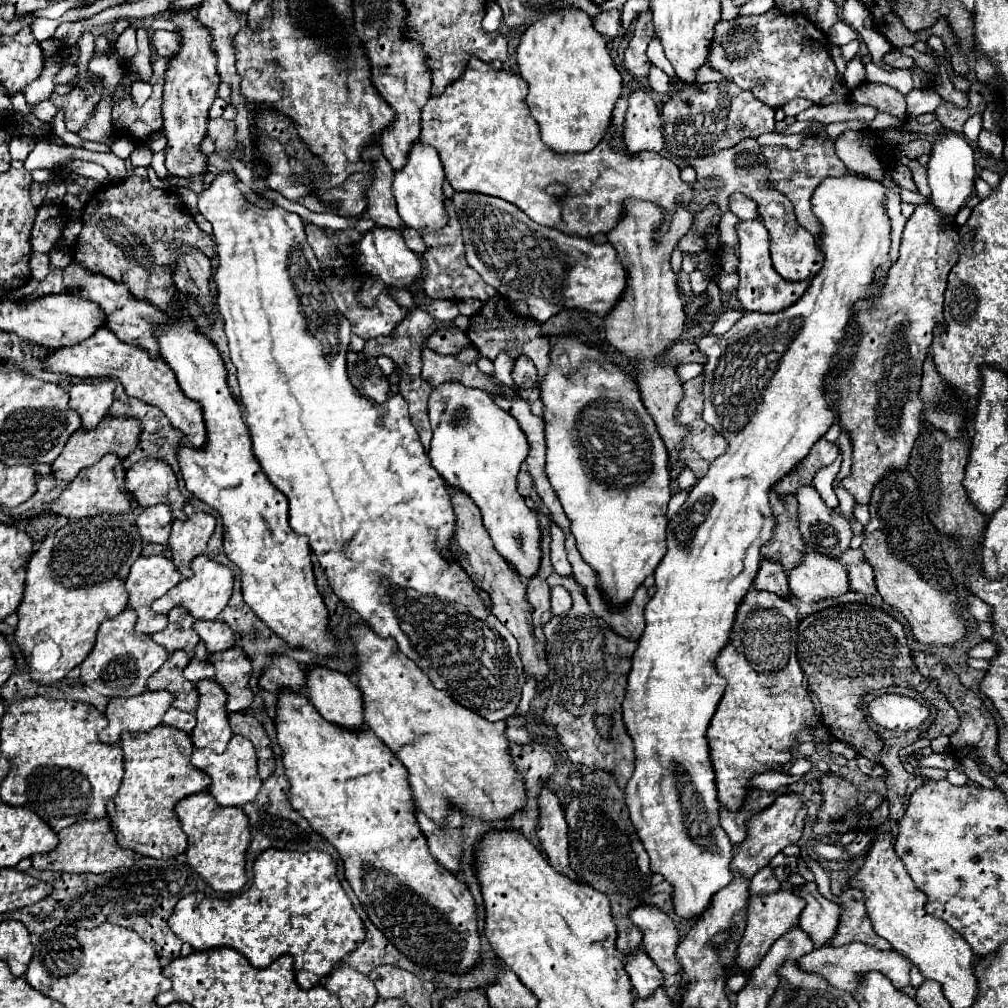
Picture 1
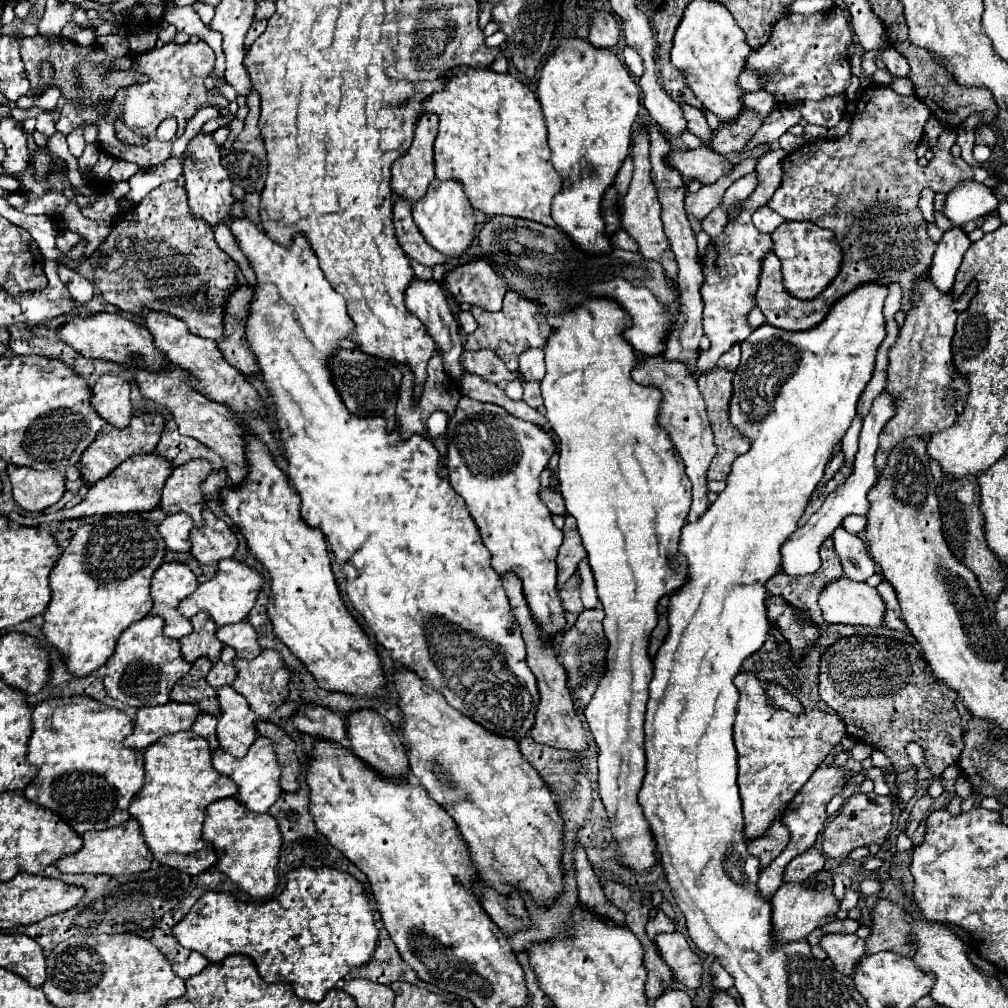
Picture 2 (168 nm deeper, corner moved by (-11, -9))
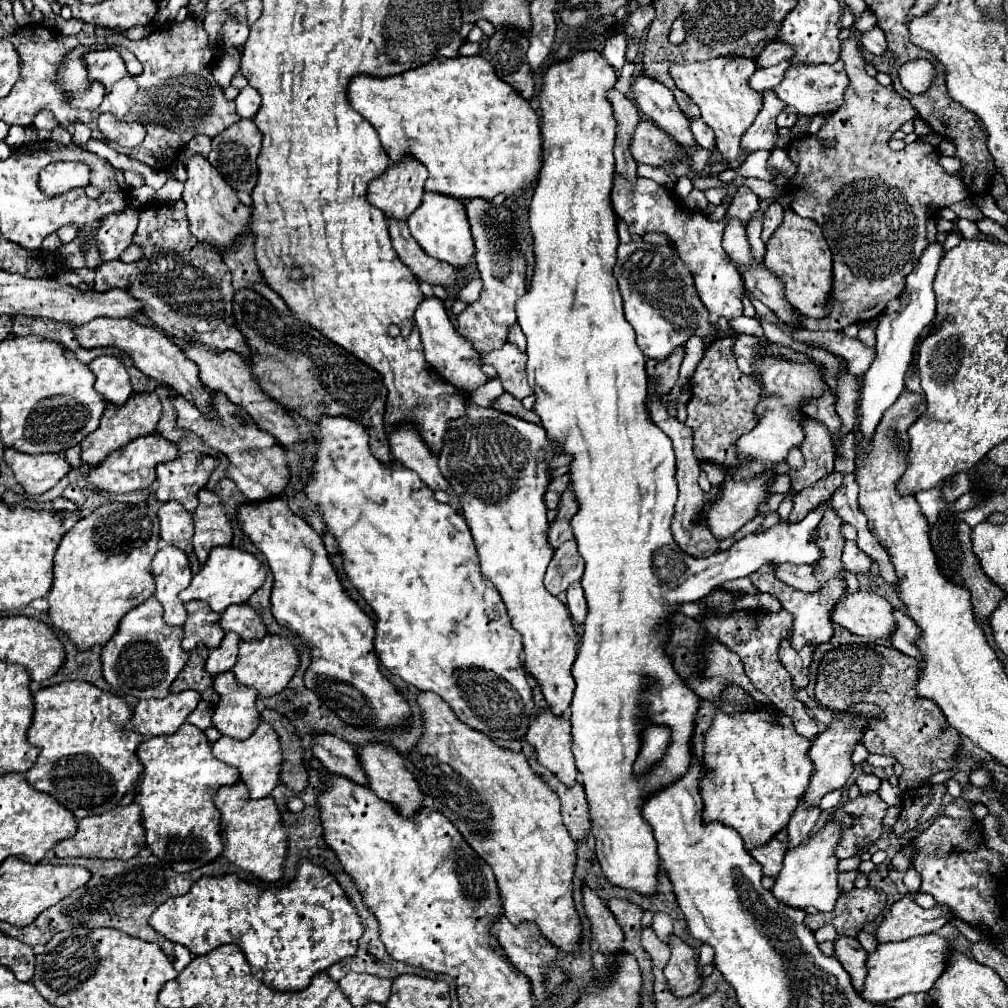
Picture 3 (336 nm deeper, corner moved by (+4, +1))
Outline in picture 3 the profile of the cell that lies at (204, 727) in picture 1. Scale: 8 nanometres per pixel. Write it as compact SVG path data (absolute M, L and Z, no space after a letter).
M225 672L213 678L213 688L219 694L219 702L213 712L213 726L229 738L245 740L259 724L259 712L255 710L257 692L235 682L233 672Z

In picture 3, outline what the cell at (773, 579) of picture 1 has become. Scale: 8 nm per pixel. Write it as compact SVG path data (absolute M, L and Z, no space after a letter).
M789 638L781 640L781 644L779 644L779 660L783 662L785 670L793 676L793 684L797 688L807 686L807 672L809 672L809 664L811 664L811 652L813 652L813 646L809 646L809 644L805 644L805 650L797 652Z

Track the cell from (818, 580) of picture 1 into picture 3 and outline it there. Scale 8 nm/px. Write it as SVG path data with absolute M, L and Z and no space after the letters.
M857 588L841 596L841 602L833 606L831 620L861 636L889 638L895 628L891 610L893 606L877 592Z

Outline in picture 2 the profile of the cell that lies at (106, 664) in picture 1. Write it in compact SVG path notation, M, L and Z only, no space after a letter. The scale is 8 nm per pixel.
M148 614L122 632L116 644L116 652L106 664L104 686L110 698L120 700L128 706L144 708L168 704L174 684L184 674L188 674L190 668L192 666L182 658L180 642L164 636L164 618L160 618L158 614Z

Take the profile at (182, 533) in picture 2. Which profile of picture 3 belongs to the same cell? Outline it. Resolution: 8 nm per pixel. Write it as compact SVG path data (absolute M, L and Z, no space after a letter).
M165 502L159 508L157 516L159 516L159 526L161 526L161 538L167 544L177 544L193 536L191 514L179 502Z

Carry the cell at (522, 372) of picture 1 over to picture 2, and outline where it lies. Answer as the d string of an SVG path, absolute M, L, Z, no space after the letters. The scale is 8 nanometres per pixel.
M530 348L520 354L520 372L528 380L542 380L546 374L544 352L540 348Z

